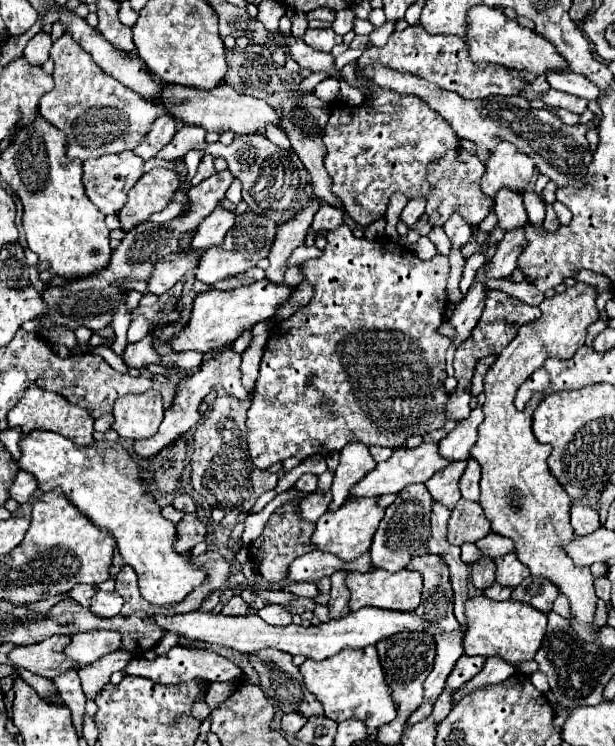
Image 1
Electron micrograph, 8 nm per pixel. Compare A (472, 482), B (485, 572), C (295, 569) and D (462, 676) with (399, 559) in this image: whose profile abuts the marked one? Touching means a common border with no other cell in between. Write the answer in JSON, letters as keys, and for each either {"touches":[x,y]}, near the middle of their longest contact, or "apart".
{"A":"apart","B":"apart","C":{"touches":[370,560]},"D":"apart"}

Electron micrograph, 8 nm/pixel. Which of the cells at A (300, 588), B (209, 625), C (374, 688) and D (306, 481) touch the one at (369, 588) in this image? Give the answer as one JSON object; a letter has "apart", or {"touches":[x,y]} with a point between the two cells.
{"A":"apart","B":{"touches":[383,609]},"C":"apart","D":"apart"}

